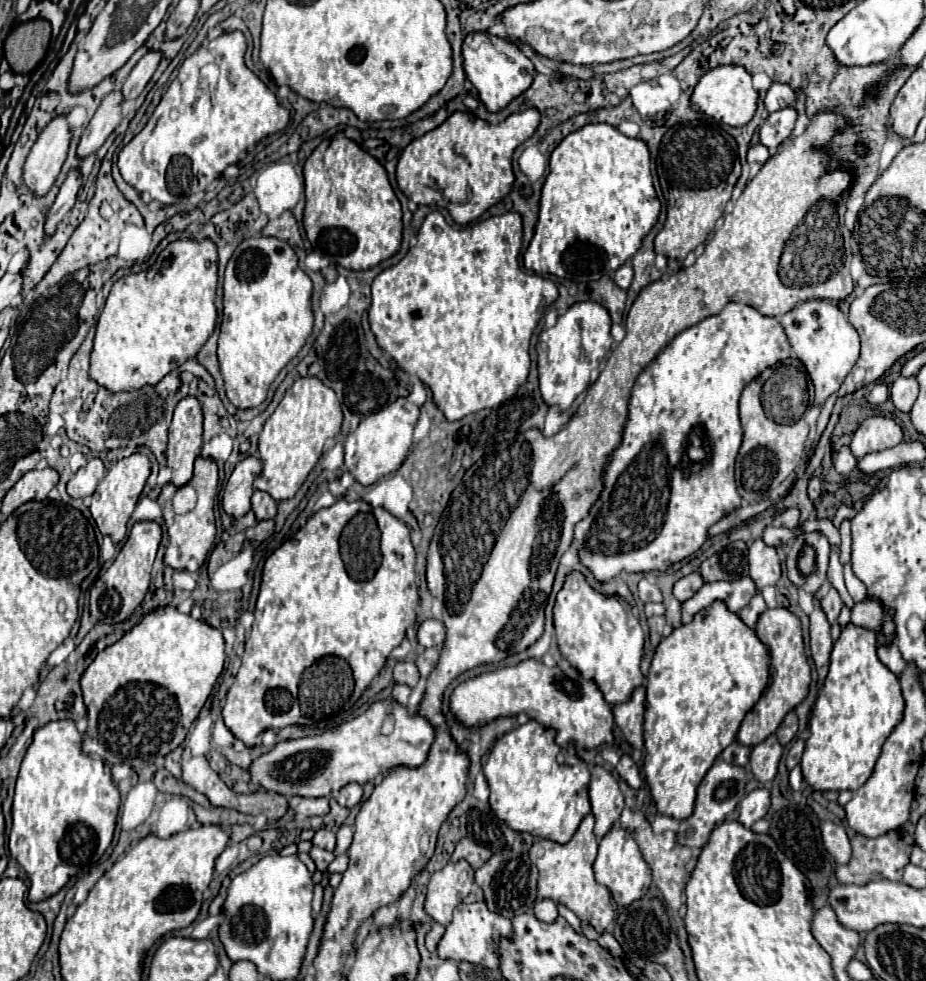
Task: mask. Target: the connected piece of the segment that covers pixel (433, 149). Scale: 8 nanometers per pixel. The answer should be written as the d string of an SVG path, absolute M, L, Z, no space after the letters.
M530 107L512 113L502 123L488 123L470 111L452 113L440 127L414 139L400 155L396 167L398 189L418 205L448 209L452 219L466 225L502 201L514 185L512 155L540 125L540 111Z

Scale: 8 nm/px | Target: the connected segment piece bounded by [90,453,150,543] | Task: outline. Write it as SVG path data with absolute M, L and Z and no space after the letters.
M134 453L126 459L120 459L108 473L106 477L100 481L98 489L92 495L92 517L100 529L102 535L112 537L114 543L120 543L126 537L126 529L128 529L128 519L134 513L134 507L142 495L142 489L146 485L146 479L150 475L150 461L146 455L142 453Z

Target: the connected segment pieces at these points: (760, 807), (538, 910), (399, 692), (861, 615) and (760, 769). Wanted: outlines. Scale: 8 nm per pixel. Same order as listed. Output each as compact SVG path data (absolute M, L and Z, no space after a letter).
M764 787L754 789L742 799L738 821L744 827L752 827L758 819L762 819L768 813L768 809L770 809L770 791Z
M544 899L544 901L538 901L534 907L534 917L540 919L540 921L546 921L546 923L552 923L554 921L554 903L550 899Z
M396 683L396 685L394 685L394 689L392 689L392 699L396 699L396 701L398 701L398 703L402 703L402 705L406 705L406 703L408 703L410 693L412 693L412 689L410 689L410 687L406 687L404 683Z
M866 599L866 601L854 605L852 623L878 633L880 625L882 625L882 613L884 613L884 609L880 603L876 603L874 599Z
M770 735L762 743L752 749L750 755L750 771L760 783L768 783L776 777L778 763L782 757L782 745L778 743L776 735Z

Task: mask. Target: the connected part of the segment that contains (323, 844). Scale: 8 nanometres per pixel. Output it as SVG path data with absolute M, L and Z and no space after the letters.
M318 829L316 835L314 835L314 839L312 839L312 843L314 843L316 847L320 847L320 849L334 851L334 847L336 847L336 837L334 837L334 833L328 831L328 829Z

